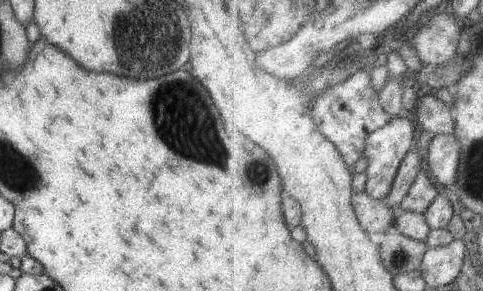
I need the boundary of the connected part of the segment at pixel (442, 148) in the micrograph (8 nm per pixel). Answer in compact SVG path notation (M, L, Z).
M434 134L429 147L430 168L445 187L454 189L461 170L462 155L463 146L456 134Z

